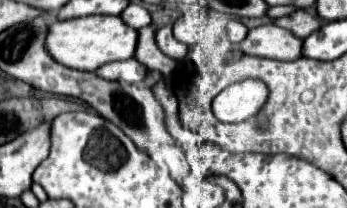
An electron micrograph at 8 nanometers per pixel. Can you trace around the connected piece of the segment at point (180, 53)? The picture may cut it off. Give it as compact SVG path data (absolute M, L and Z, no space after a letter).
M170 24L158 28L158 32L156 32L156 44L158 44L158 48L160 48L166 56L170 56L170 58L174 58L174 60L182 60L182 58L186 56L186 52L188 52L188 46L182 44L182 42L178 42L178 40L174 38Z

